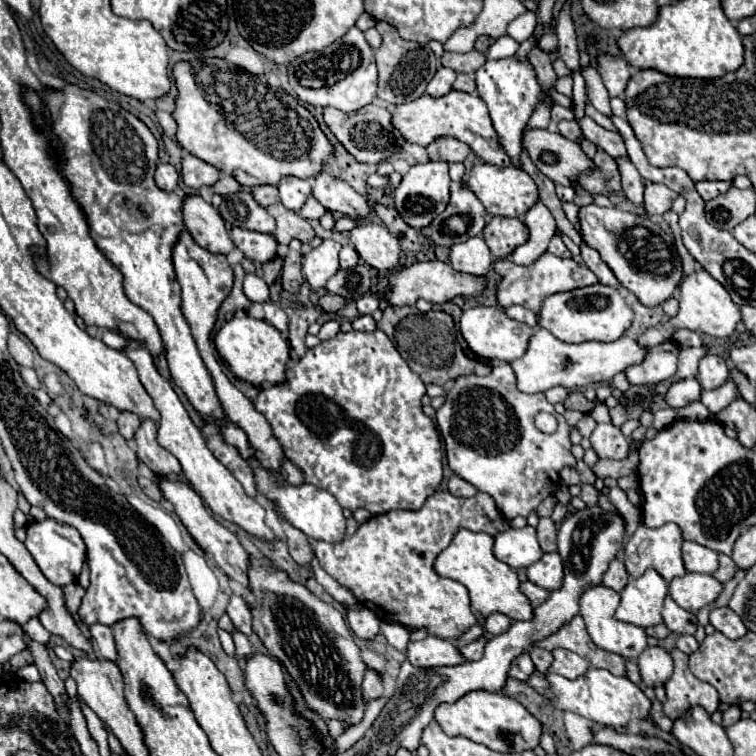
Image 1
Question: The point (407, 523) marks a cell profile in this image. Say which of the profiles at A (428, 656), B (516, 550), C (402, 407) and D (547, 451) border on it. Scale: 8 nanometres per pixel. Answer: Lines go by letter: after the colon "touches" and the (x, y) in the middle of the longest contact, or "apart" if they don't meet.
A: touches (442, 637)
B: touches (501, 532)
C: touches (406, 508)
D: touches (496, 503)

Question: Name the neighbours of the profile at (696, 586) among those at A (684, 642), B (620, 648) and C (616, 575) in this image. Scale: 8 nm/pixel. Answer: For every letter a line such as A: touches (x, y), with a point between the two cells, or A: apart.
A: apart
B: apart
C: apart

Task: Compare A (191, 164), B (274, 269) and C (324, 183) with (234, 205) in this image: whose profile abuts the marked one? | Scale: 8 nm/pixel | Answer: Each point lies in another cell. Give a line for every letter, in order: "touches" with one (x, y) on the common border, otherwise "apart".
A: apart
B: apart
C: apart

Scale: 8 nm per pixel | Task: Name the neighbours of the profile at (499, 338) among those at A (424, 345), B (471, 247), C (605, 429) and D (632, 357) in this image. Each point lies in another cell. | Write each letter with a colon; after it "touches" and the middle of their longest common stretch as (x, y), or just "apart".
A: touches (461, 335)
B: apart
C: apart
D: touches (526, 348)

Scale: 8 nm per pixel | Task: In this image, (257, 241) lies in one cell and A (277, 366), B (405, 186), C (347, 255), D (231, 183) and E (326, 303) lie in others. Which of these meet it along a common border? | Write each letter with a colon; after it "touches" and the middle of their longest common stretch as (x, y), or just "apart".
A: apart
B: apart
C: apart
D: apart
E: apart

